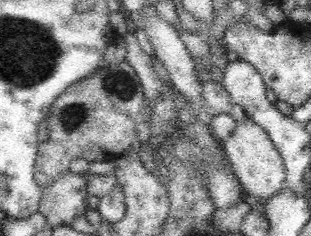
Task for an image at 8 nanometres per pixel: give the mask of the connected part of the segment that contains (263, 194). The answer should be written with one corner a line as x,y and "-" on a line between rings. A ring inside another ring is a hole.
245,116
240,123
236,123
232,135
226,139
222,148
226,155
225,162
232,167
241,189
246,195
256,197
265,203
283,189
285,168
282,156
266,131
249,117

